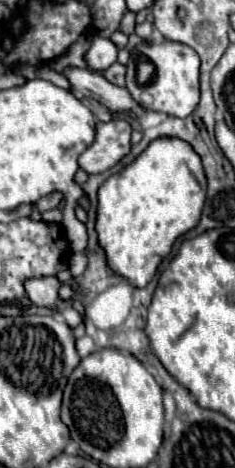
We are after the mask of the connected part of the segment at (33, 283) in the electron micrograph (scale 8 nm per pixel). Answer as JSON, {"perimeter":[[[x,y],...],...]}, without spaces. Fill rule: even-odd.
{"perimeter":[[[35,277],[23,281],[27,299],[37,307],[53,307],[57,301],[57,291],[61,287],[57,277]]]}

